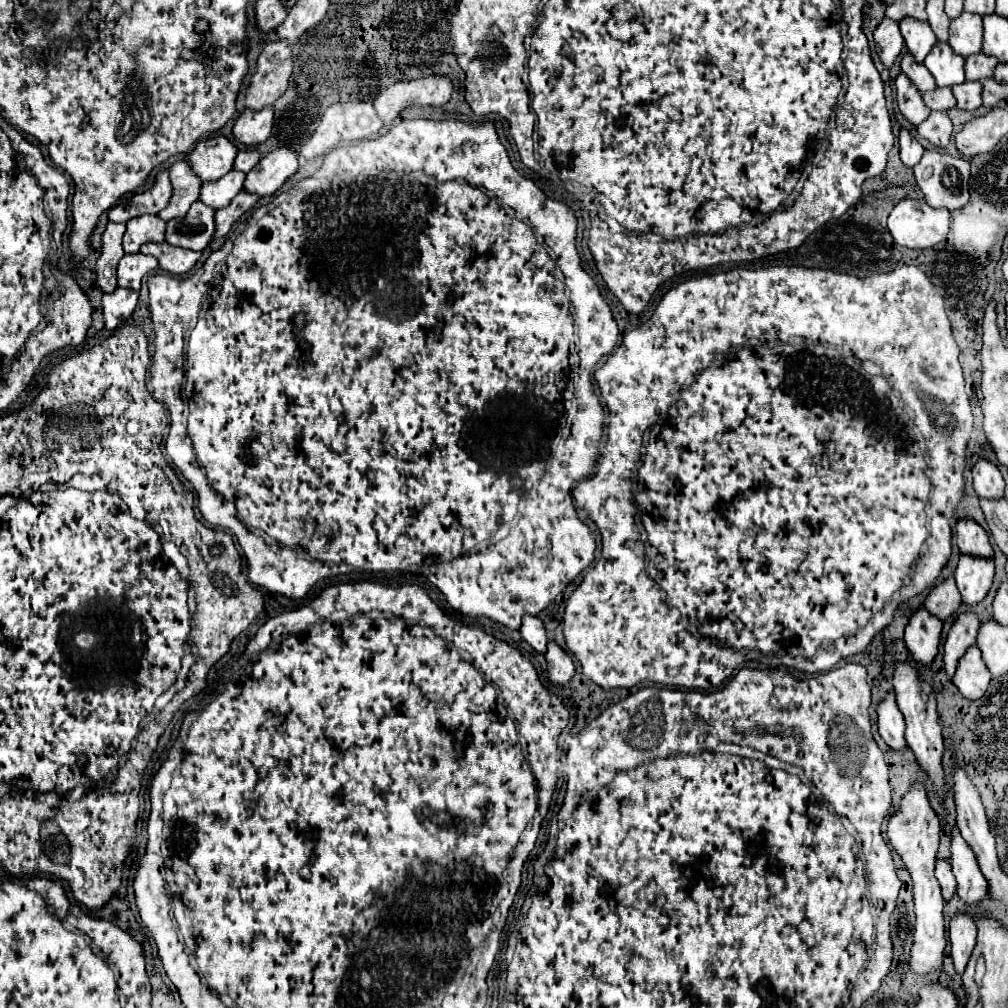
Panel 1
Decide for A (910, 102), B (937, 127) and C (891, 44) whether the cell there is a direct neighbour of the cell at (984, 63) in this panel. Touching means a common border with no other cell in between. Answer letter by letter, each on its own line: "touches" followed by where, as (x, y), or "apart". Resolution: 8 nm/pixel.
A: apart
B: apart
C: apart

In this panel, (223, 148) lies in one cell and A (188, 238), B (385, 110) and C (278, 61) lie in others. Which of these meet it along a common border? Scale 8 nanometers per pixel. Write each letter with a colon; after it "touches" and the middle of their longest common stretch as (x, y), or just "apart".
A: apart
B: apart
C: apart

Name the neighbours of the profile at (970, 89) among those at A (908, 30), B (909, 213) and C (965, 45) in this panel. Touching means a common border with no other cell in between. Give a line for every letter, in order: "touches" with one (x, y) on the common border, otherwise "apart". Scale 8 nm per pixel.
A: apart
B: apart
C: apart

